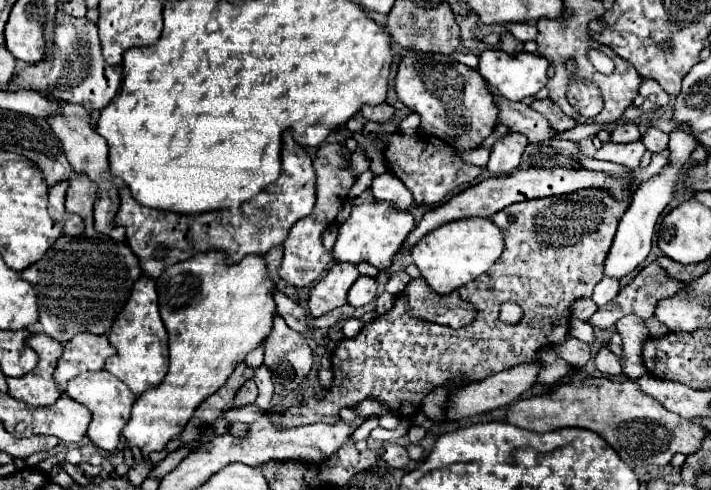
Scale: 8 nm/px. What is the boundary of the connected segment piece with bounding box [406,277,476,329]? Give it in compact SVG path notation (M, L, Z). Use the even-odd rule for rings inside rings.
M422 277L412 279L406 287L406 293L410 313L418 319L460 329L472 323L476 317L476 307L462 301L458 291L452 291L452 295L436 295L436 291L432 291Z

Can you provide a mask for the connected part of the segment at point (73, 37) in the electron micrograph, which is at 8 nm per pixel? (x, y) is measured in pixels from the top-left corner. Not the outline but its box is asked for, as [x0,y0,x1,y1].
[14,11,122,111]

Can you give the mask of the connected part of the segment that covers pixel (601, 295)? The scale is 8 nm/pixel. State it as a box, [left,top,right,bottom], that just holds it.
[592,277,620,305]

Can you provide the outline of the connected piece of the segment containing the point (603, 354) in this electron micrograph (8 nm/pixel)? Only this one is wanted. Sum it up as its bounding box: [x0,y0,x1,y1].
[594,347,620,377]

